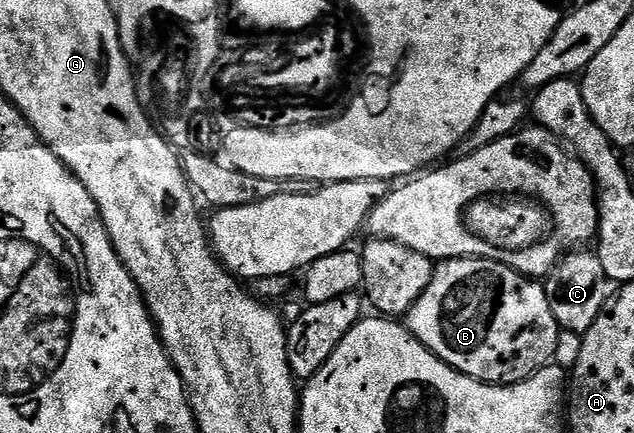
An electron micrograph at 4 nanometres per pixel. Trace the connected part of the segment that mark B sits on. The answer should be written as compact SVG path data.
M445 259L437 262L432 272L430 285L424 290L422 297L418 299L415 305L408 310L406 326L408 332L416 340L422 345L426 345L426 349L434 352L446 365L450 365L454 370L461 371L463 375L469 375L483 383L495 383L497 385L523 383L524 380L531 377L534 373L538 373L543 367L549 366L555 360L552 358L555 357L556 350L560 347L560 335L562 336L562 329L550 309L550 301L548 300L547 293L544 291L544 283L518 273L498 261L490 261L489 259Z

